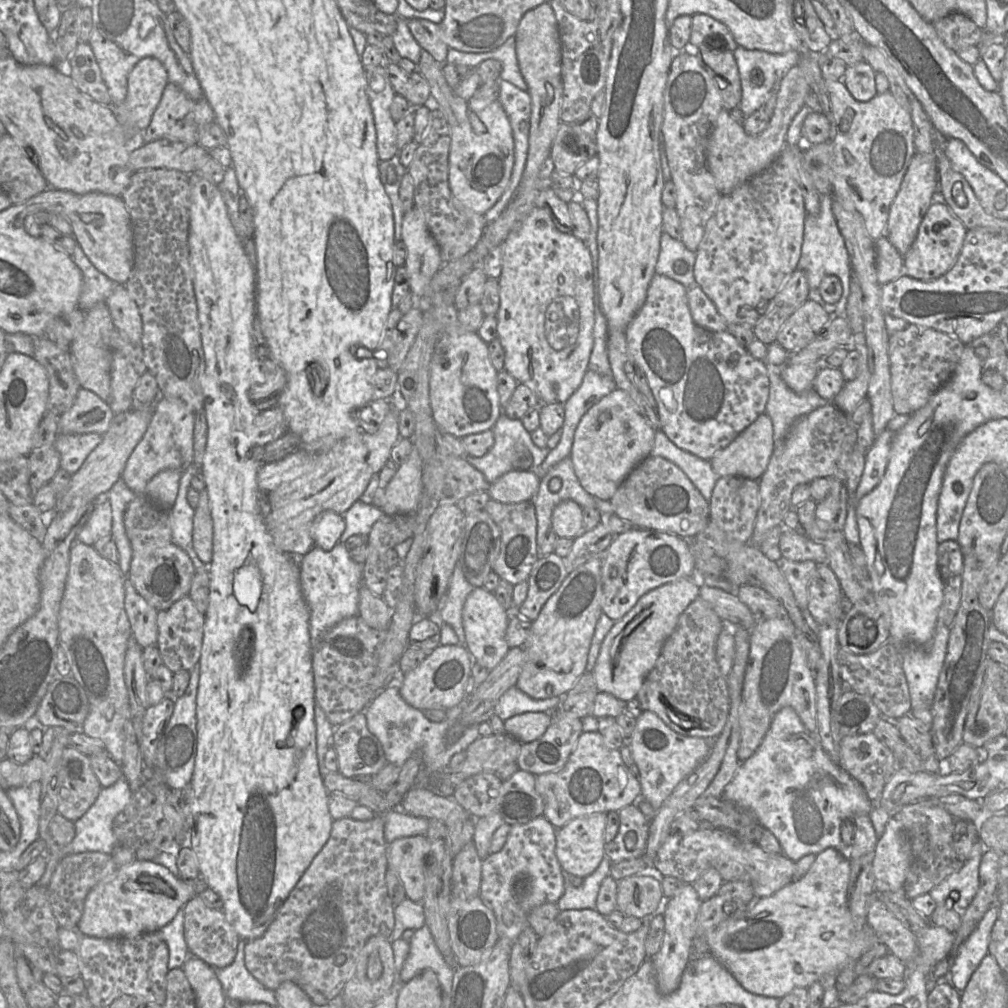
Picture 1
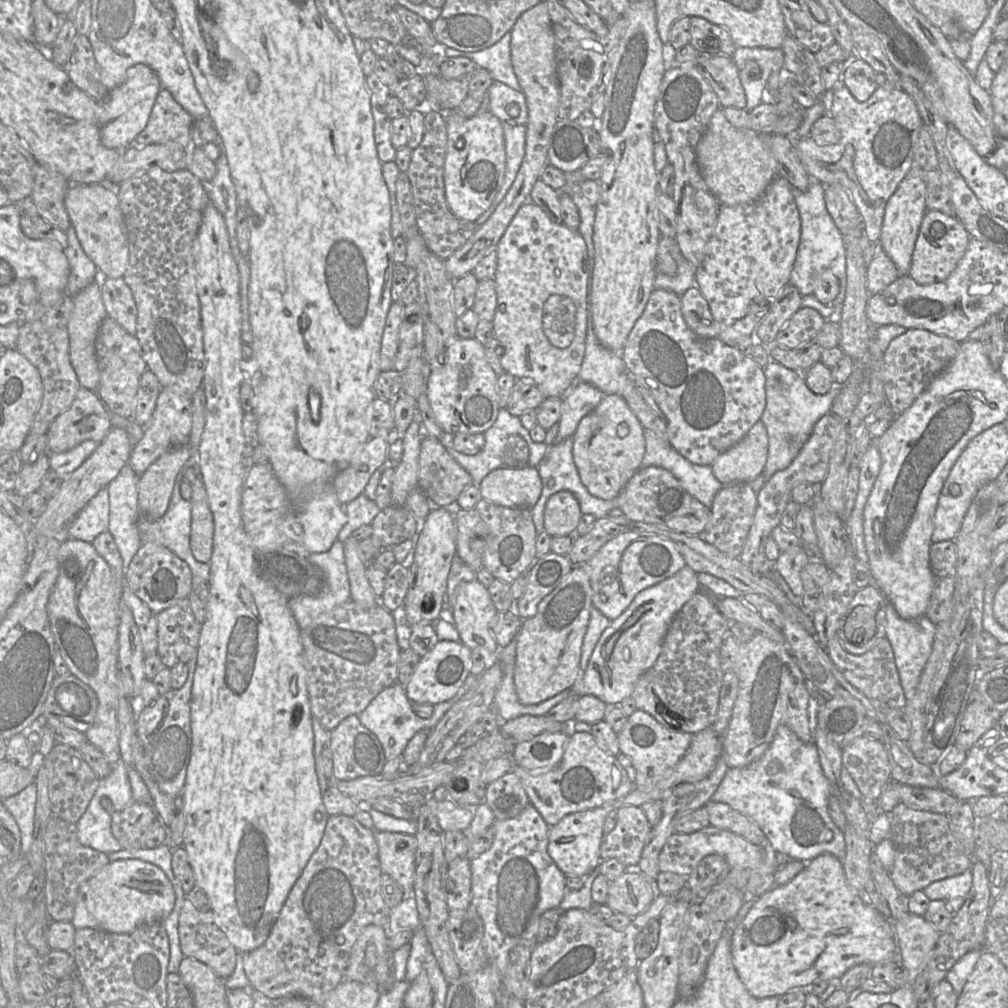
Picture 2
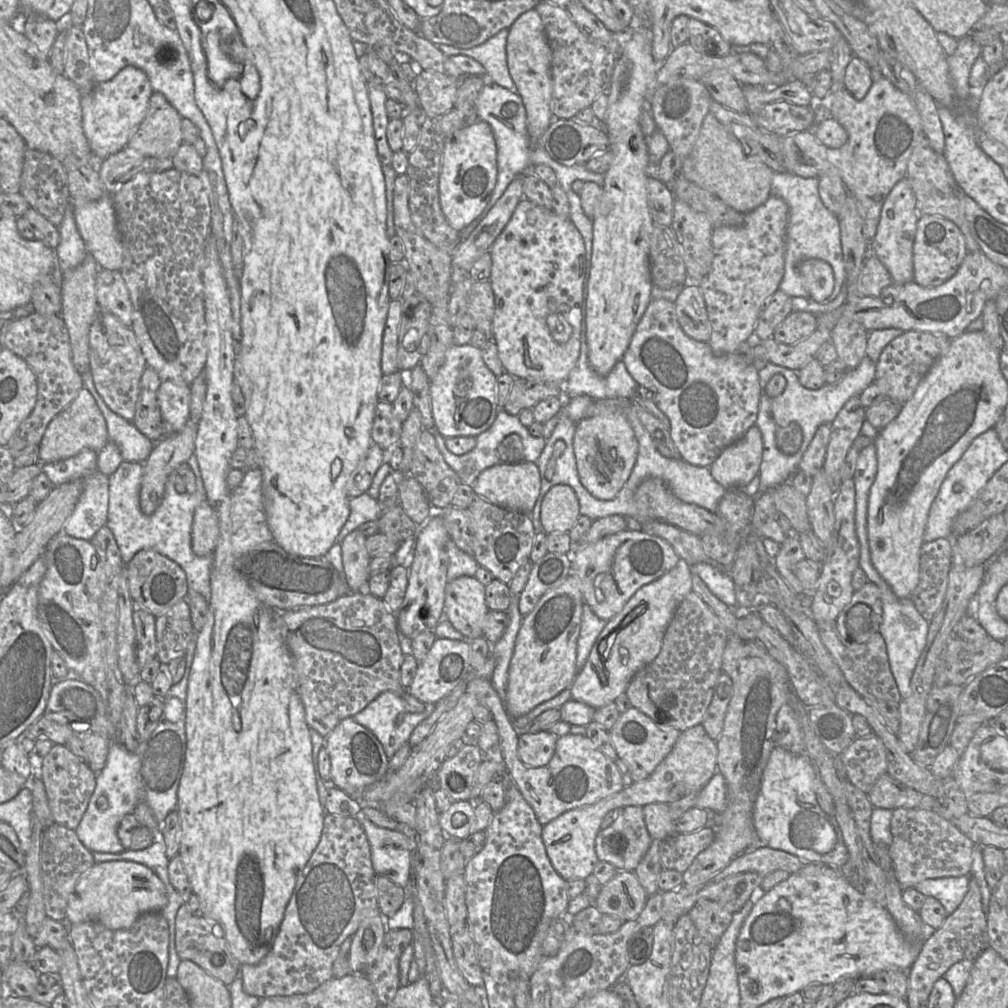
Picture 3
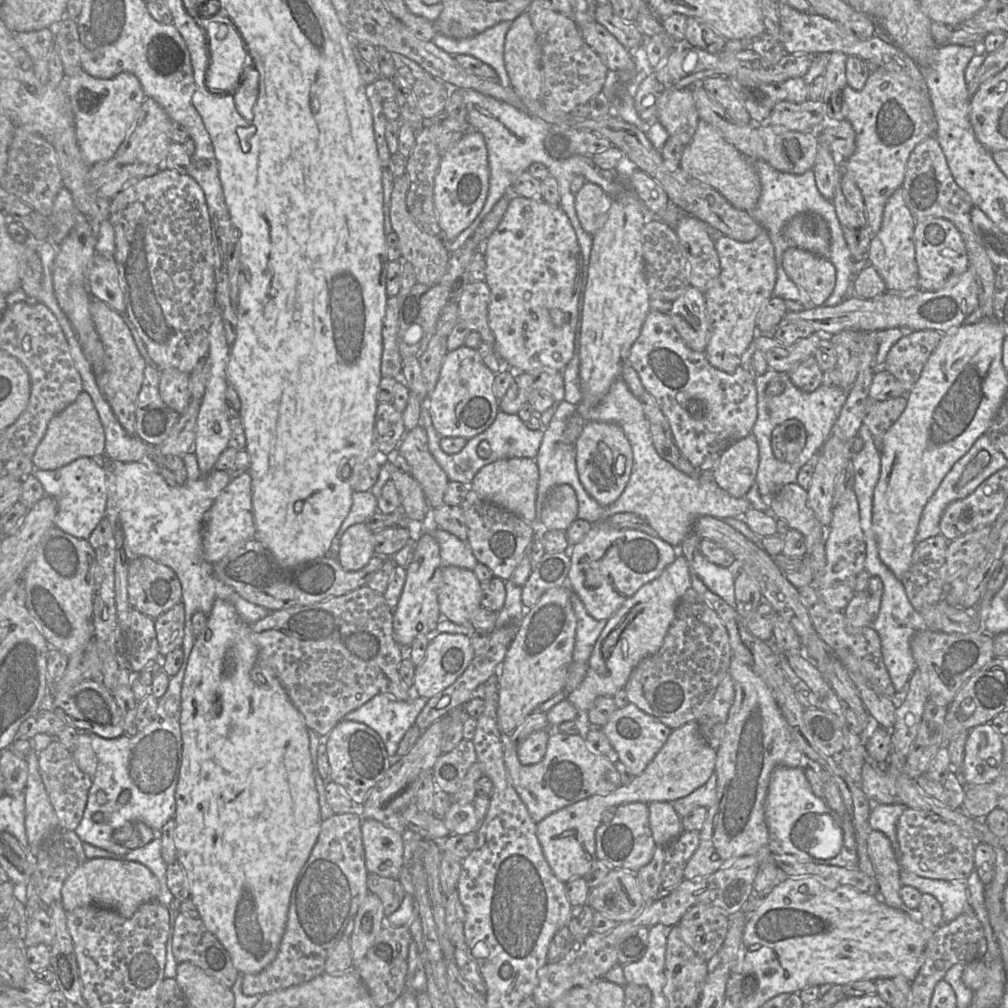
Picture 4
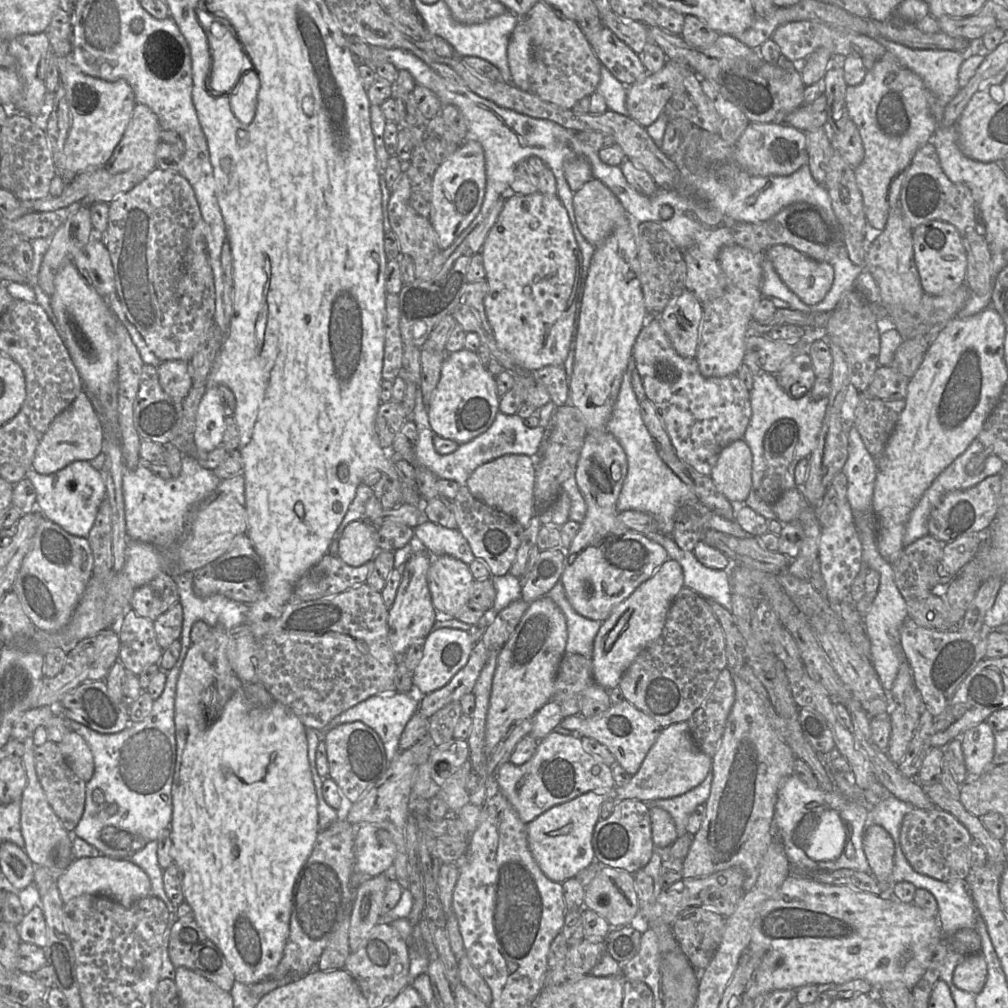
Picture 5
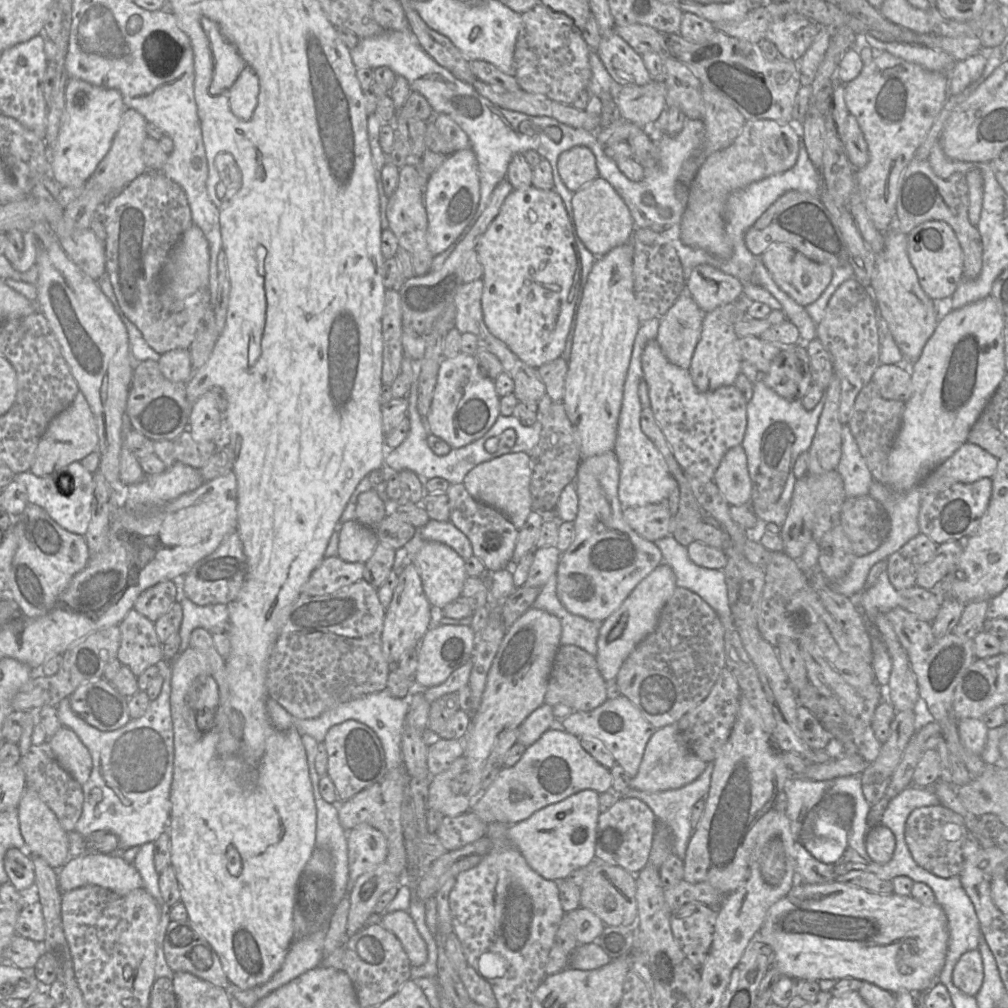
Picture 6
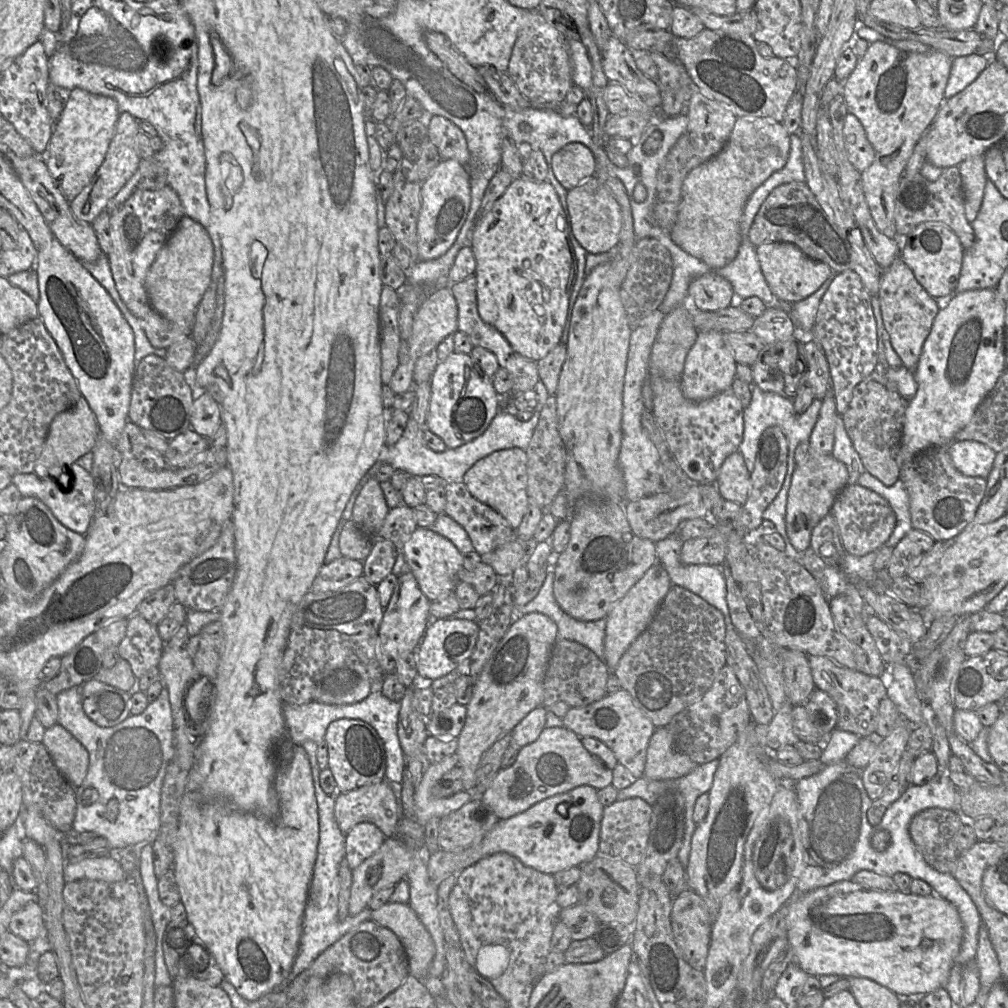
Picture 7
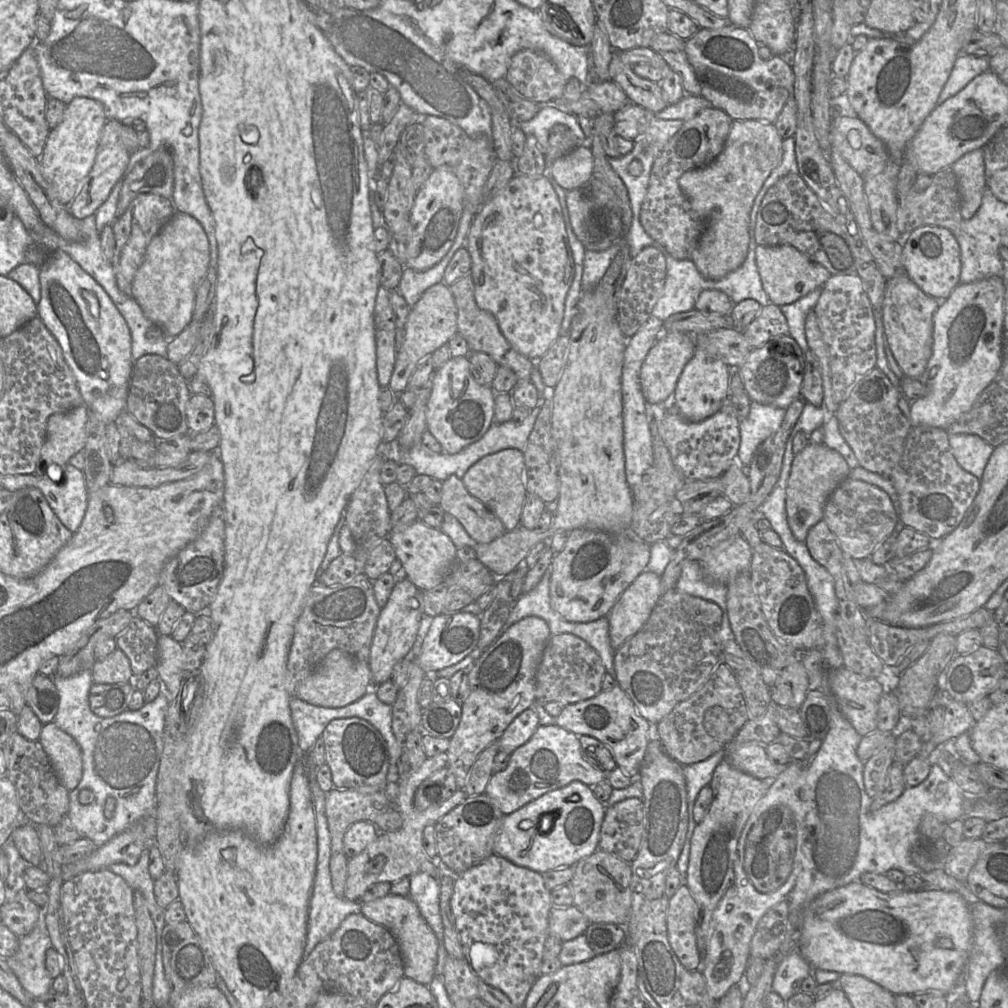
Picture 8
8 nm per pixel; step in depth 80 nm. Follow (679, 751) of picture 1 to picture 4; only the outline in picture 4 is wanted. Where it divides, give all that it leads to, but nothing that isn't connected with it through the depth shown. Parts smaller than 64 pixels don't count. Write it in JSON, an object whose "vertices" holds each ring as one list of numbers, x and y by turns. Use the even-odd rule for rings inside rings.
{"vertices":[[629,702,625,707,615,710,607,724,601,728,601,731,617,752,619,761,636,777,645,770,647,765,659,752,672,732,672,729]]}

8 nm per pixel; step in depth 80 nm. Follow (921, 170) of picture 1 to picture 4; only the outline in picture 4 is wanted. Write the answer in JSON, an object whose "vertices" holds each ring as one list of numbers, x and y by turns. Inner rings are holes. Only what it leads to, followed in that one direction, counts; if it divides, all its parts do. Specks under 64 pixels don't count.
{"vertices":[[901,188,887,200,880,230,872,237,867,262,882,277,886,291,904,292,918,287,918,269,915,260,914,229,916,220,907,207]]}

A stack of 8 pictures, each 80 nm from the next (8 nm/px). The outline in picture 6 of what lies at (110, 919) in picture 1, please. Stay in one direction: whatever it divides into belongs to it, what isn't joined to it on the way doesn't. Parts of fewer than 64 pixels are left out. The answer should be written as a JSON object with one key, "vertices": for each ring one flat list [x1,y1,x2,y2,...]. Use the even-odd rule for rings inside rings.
{"vertices":[[87,852,77,857,70,856,58,871,58,885,62,893,85,885,96,885,119,895,126,895,132,890,142,887,143,882,135,866,125,861,121,854]]}

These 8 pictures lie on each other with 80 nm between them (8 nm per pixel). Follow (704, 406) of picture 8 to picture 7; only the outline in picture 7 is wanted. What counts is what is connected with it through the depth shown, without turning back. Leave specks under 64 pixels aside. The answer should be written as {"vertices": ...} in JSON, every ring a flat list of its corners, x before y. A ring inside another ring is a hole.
{"vertices":[[698,332,696,342,685,360,680,378,680,387,683,395,688,400,698,402,731,390,732,383,736,378,736,367,737,363,724,342,723,332]]}

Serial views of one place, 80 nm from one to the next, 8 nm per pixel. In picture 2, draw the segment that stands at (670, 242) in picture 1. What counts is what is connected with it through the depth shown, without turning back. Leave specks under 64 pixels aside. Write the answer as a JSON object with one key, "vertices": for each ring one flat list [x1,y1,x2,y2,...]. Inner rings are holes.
{"vertices":[[677,242,671,245,670,254,677,262,677,273,670,276,657,272,654,279,654,289,672,291,681,296,695,285,696,268,682,255]]}

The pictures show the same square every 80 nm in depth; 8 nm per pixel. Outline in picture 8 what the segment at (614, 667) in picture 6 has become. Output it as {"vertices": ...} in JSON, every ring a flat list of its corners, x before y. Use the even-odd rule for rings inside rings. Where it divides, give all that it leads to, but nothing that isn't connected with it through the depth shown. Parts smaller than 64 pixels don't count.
{"vertices":[[647,570,622,593,606,616,614,651,642,629,661,596,661,577]]}

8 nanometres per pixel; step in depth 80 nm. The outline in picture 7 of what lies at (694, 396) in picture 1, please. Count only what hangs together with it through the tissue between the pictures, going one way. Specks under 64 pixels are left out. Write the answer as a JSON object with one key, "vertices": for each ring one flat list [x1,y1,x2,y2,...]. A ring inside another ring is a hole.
{"vertices":[[649,376,649,382,653,392,653,415,678,466,692,482,715,484,723,462,739,450,743,439,745,408,740,400,728,390,694,402,683,395,680,380]]}

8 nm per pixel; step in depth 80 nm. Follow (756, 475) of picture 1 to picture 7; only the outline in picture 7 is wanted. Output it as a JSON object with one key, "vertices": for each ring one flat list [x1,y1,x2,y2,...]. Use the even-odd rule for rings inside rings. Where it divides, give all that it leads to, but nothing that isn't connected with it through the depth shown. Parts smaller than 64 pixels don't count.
{"vertices":[[740,451,730,454,723,462,716,487,723,499,743,505,751,486,750,473]]}

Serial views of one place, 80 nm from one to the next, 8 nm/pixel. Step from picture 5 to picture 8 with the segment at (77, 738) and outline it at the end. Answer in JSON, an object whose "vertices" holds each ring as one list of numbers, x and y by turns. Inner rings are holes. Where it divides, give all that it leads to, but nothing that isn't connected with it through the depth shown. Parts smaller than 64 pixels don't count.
{"vertices":[[53,722,43,725,38,741,60,783,68,791,73,790,83,774,82,754,76,741]]}

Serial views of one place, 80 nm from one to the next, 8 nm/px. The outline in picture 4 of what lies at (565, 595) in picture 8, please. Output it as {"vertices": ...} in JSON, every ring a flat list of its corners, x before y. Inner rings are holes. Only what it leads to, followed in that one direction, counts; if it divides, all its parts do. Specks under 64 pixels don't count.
{"vertices":[[587,422,574,446,578,477,586,492,600,505,615,502,624,491,633,466,632,449,621,427,614,423],[606,520,592,524,587,535,564,553,571,561,567,584,580,598,588,614,598,621,607,621,640,587,654,580,672,564,679,554,676,547,658,536,634,529,616,529,611,527]]}

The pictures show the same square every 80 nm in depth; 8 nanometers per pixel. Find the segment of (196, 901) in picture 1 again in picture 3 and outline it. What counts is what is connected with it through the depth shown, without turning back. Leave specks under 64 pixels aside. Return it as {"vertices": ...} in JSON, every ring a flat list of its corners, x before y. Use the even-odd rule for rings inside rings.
{"vertices":[[187,903,179,908,176,915,175,946,181,960,194,962,226,986,232,984,241,968,241,964,231,953,221,928,205,917,194,916]]}

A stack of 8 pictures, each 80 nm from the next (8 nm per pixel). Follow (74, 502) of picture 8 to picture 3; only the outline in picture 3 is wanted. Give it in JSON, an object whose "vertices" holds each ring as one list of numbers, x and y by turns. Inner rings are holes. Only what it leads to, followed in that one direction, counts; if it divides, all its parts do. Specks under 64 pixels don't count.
{"vertices":[[86,449,65,460,42,464,42,472,47,475,54,487,75,480,83,482,83,490,78,502,62,527,68,536,90,541,107,523,109,500,109,477,98,470,97,452]]}

